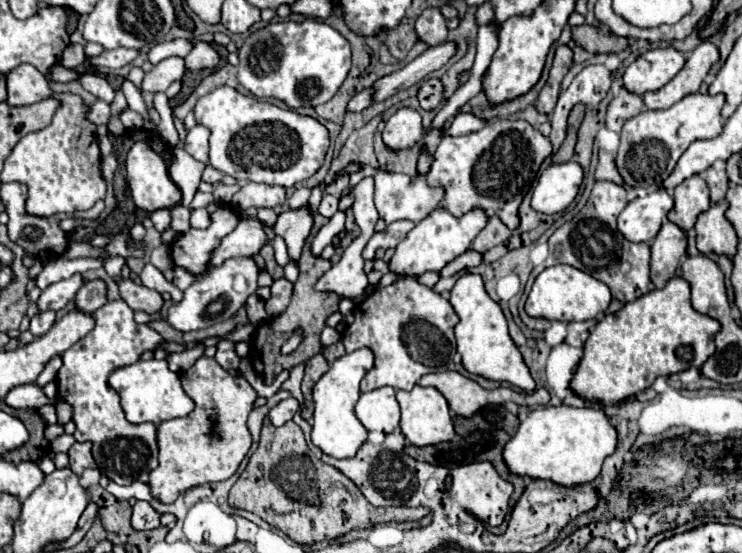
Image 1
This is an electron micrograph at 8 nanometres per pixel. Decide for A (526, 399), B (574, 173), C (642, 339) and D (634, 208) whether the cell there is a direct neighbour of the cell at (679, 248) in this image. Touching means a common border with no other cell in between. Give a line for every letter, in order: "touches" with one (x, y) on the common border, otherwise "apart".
A: apart
B: apart
C: touches (665, 282)
D: touches (658, 231)

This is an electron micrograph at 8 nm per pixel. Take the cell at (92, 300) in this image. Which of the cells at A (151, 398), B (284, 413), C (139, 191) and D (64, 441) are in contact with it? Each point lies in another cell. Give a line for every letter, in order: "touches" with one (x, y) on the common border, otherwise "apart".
A: apart
B: apart
C: apart
D: apart

